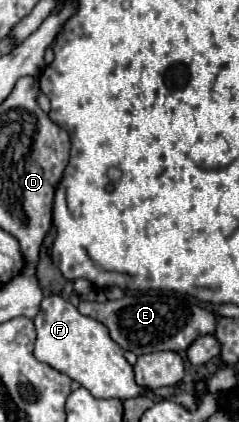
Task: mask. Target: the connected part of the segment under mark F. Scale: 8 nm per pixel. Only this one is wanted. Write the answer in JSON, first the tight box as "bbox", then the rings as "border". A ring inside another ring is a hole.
{"bbox":[35,295,145,399],"border":[[[49,295],[43,299],[39,315],[35,317],[37,341],[35,357],[53,369],[69,375],[73,381],[89,389],[99,399],[131,399],[145,393],[133,379],[133,367],[123,357],[121,347],[107,335],[103,323],[81,315],[77,307],[65,301],[61,295]]]}

